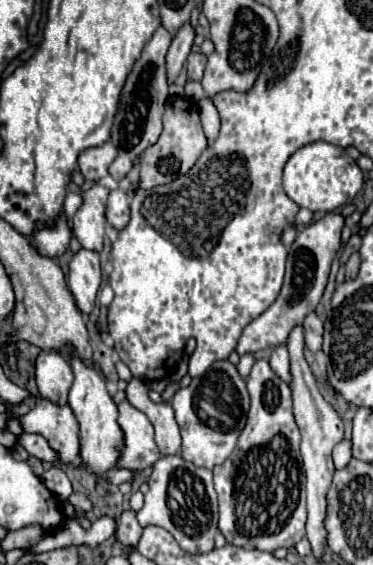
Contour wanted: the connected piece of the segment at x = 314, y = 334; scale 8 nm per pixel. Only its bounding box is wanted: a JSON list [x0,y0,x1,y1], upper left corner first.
[302,313,324,353]

